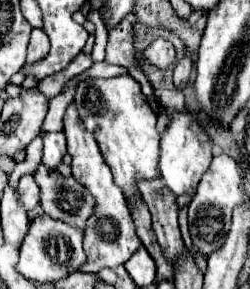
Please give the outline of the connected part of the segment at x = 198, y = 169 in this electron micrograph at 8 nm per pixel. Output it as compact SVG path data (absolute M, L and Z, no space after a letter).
M170 112L170 124L160 140L160 176L174 196L194 196L200 178L206 174L212 160L210 140L198 120L190 112Z

